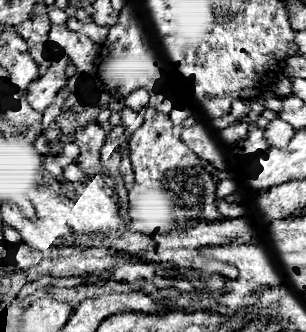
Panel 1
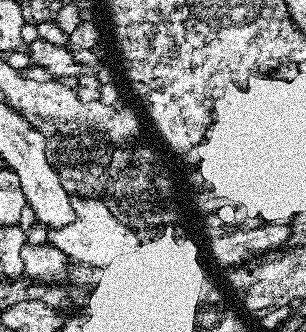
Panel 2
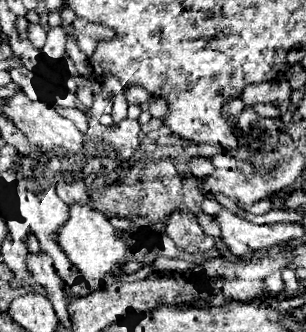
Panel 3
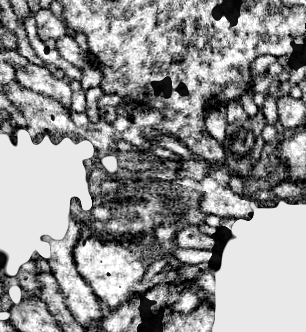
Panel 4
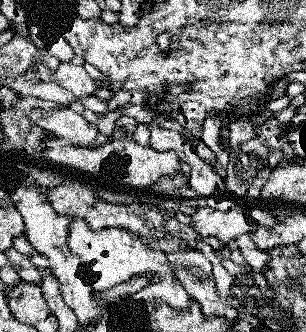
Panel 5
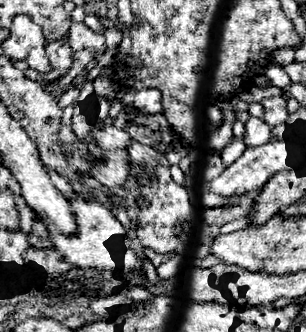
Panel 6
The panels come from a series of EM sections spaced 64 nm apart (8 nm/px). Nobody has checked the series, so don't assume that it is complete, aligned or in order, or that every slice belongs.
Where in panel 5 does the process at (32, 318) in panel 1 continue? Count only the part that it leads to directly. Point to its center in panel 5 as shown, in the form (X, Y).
(26, 302)

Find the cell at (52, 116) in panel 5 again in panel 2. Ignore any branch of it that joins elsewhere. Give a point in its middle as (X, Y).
(54, 57)

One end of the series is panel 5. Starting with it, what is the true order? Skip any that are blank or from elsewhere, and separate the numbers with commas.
5, 4, 3, 2, 6, 1

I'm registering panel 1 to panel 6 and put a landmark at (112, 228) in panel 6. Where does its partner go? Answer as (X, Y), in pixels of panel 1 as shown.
(105, 193)

